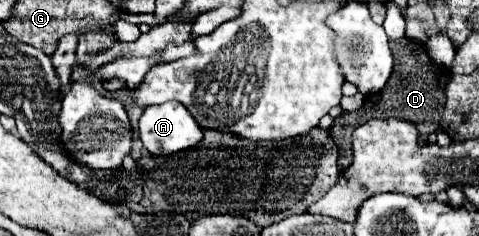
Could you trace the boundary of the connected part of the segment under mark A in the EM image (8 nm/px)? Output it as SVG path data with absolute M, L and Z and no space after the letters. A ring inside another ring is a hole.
M178 102L148 106L138 124L140 140L152 156L168 156L192 148L202 140L202 130Z

